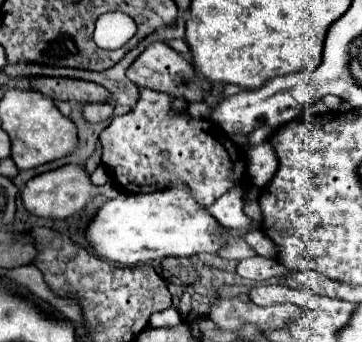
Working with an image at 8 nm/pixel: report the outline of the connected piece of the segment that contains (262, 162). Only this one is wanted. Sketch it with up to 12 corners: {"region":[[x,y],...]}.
{"region":[[268,139],[248,149],[248,173],[266,187],[278,169]]}

